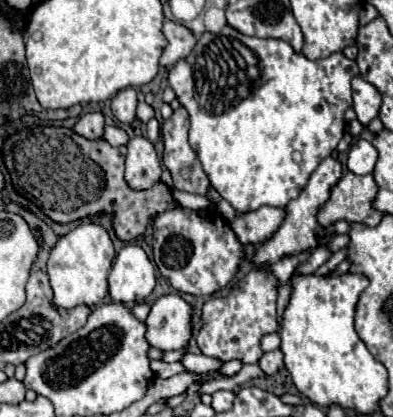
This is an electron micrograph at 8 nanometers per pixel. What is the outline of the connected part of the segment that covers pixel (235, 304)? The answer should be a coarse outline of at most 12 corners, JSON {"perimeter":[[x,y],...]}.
{"perimeter":[[253,269],[201,309],[203,355],[257,365],[277,279]]}

